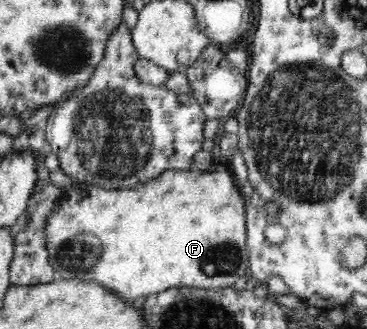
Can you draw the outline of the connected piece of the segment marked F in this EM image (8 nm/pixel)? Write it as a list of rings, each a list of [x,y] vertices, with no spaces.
[[[216,163],[216,166],[207,172],[201,171],[175,171],[167,170],[154,182],[146,182],[144,186],[138,186],[127,190],[104,190],[99,187],[86,185],[70,180],[61,169],[50,172],[51,183],[62,190],[60,198],[52,204],[48,214],[44,216],[44,252],[48,253],[48,264],[52,265],[56,279],[72,279],[84,281],[84,284],[100,285],[100,288],[114,292],[120,296],[126,304],[132,304],[134,300],[142,296],[150,296],[168,288],[180,288],[180,286],[197,289],[222,289],[231,286],[239,278],[246,274],[248,268],[248,252],[246,246],[245,202],[240,192],[234,173],[231,168]]]

